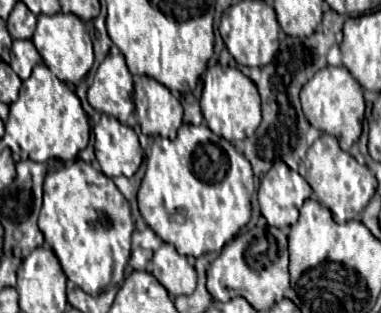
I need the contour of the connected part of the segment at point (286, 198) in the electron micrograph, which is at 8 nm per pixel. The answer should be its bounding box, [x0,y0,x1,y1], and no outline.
[257,161,312,229]

